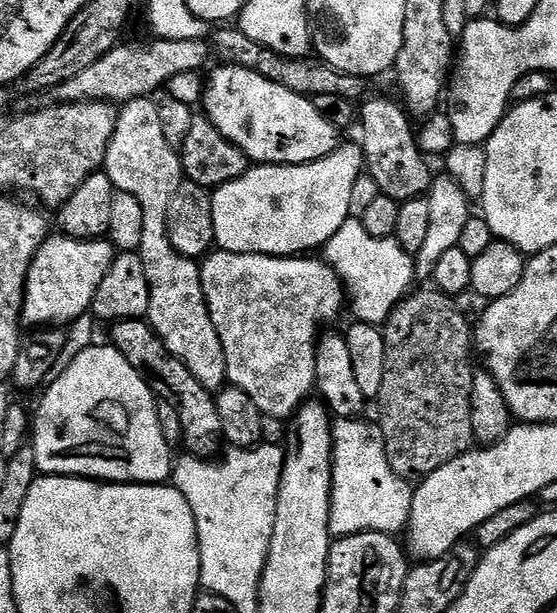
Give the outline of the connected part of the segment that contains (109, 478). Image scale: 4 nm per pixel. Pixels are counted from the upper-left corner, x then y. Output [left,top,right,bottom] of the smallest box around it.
[32,344,172,484]

